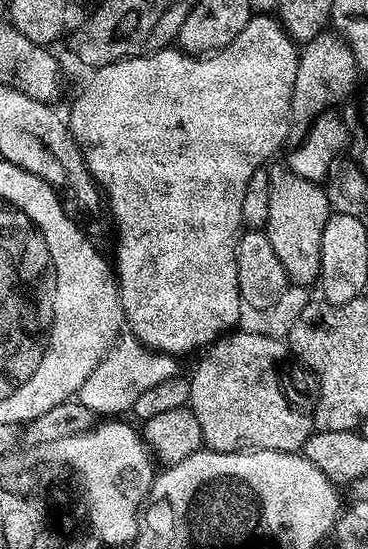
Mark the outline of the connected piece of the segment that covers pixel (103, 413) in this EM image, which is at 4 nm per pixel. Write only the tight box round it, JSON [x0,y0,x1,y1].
[78,335,180,418]

